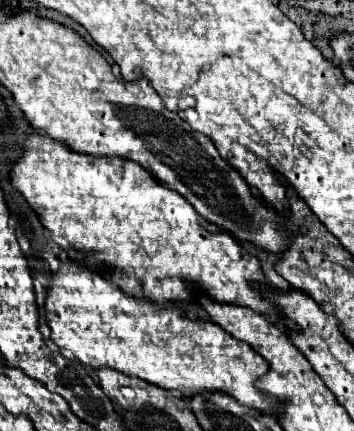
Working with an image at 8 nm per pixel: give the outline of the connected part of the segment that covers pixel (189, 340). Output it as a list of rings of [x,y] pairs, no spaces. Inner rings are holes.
[[[72,266],[50,276],[44,308],[52,342],[60,350],[74,354],[82,364],[92,368],[108,366],[122,374],[138,376],[152,386],[180,390],[184,398],[192,398],[200,392],[220,392],[260,414],[280,414],[280,402],[254,386],[254,382],[270,370],[268,362],[218,324],[210,320],[188,320],[180,314],[178,304],[156,308],[148,300],[122,294],[118,286],[102,278],[102,274]]]

